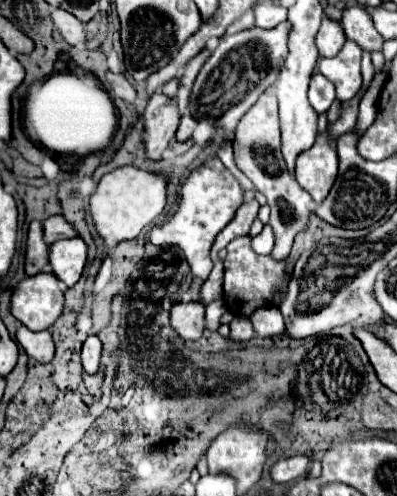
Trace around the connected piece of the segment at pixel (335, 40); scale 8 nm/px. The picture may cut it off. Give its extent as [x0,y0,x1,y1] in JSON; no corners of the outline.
[316,17,346,57]

